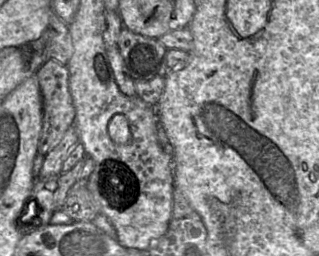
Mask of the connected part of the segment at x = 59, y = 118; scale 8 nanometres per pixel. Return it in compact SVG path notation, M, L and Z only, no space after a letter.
M48 59L35 73L42 97L42 130L37 145L37 154L45 156L55 147L65 132L74 126L75 108L68 87L68 68L59 62Z

